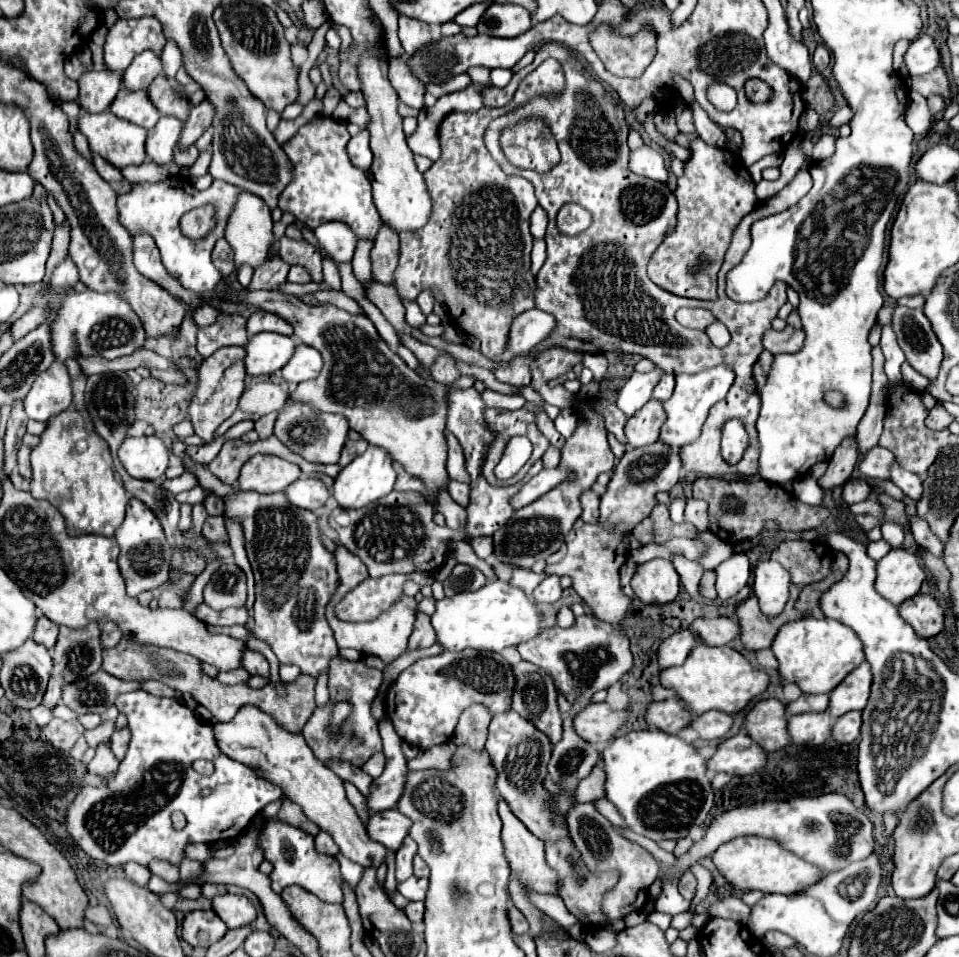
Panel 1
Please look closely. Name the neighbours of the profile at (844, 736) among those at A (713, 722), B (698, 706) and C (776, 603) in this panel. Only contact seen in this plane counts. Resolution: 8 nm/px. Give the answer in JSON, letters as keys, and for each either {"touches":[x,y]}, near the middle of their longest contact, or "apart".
{"A":"apart","B":"apart","C":"apart"}

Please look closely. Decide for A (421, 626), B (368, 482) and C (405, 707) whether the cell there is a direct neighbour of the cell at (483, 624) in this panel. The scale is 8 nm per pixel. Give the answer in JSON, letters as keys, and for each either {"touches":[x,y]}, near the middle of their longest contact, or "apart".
{"A":{"touches":[433,628]},"B":"apart","C":{"touches":[474,649]}}

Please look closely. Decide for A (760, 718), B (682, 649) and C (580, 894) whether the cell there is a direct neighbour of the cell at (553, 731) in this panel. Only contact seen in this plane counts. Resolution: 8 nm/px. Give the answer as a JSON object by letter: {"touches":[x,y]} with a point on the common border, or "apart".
{"A":"apart","B":"apart","C":{"touches":[533,725]}}

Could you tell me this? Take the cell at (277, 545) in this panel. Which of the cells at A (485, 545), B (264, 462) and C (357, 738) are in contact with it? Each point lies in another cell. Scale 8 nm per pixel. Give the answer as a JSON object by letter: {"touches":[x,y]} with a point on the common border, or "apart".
{"A":"apart","B":{"touches":[259,492]},"C":{"touches":[329,660]}}

